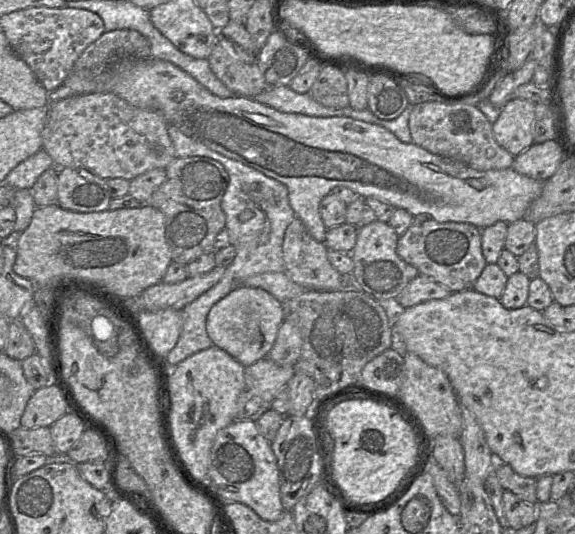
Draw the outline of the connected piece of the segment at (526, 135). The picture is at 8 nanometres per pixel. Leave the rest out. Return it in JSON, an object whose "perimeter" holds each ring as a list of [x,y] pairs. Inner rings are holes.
{"perimeter":[[[511,98],[500,110],[500,115],[493,123],[493,135],[497,143],[514,157],[534,144],[533,122],[535,119],[535,103],[525,99]]]}

